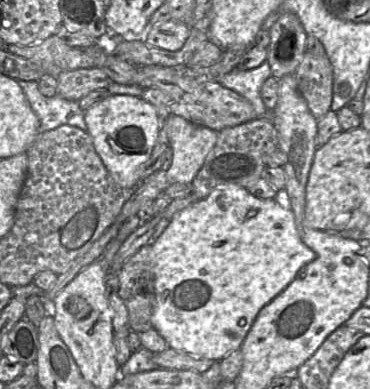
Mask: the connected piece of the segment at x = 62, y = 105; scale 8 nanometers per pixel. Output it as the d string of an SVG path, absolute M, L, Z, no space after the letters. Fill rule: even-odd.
M17 80L30 107L39 119L39 133L68 124L87 132L84 113L78 101L67 100L58 94L43 96L38 89L38 81Z

